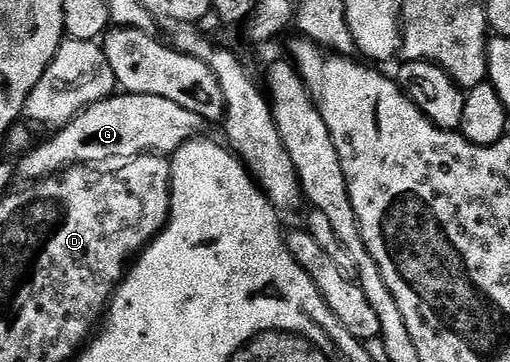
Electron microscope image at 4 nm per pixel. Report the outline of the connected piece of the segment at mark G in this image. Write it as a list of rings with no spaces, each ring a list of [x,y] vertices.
[[[114,94],[109,99],[96,101],[85,107],[70,123],[59,127],[51,140],[31,147],[17,161],[16,172],[23,181],[47,180],[67,168],[102,166],[105,160],[125,162],[147,154],[173,154],[190,140],[199,139],[208,128],[208,121],[192,110],[171,102],[168,98],[156,98],[156,94]]]

